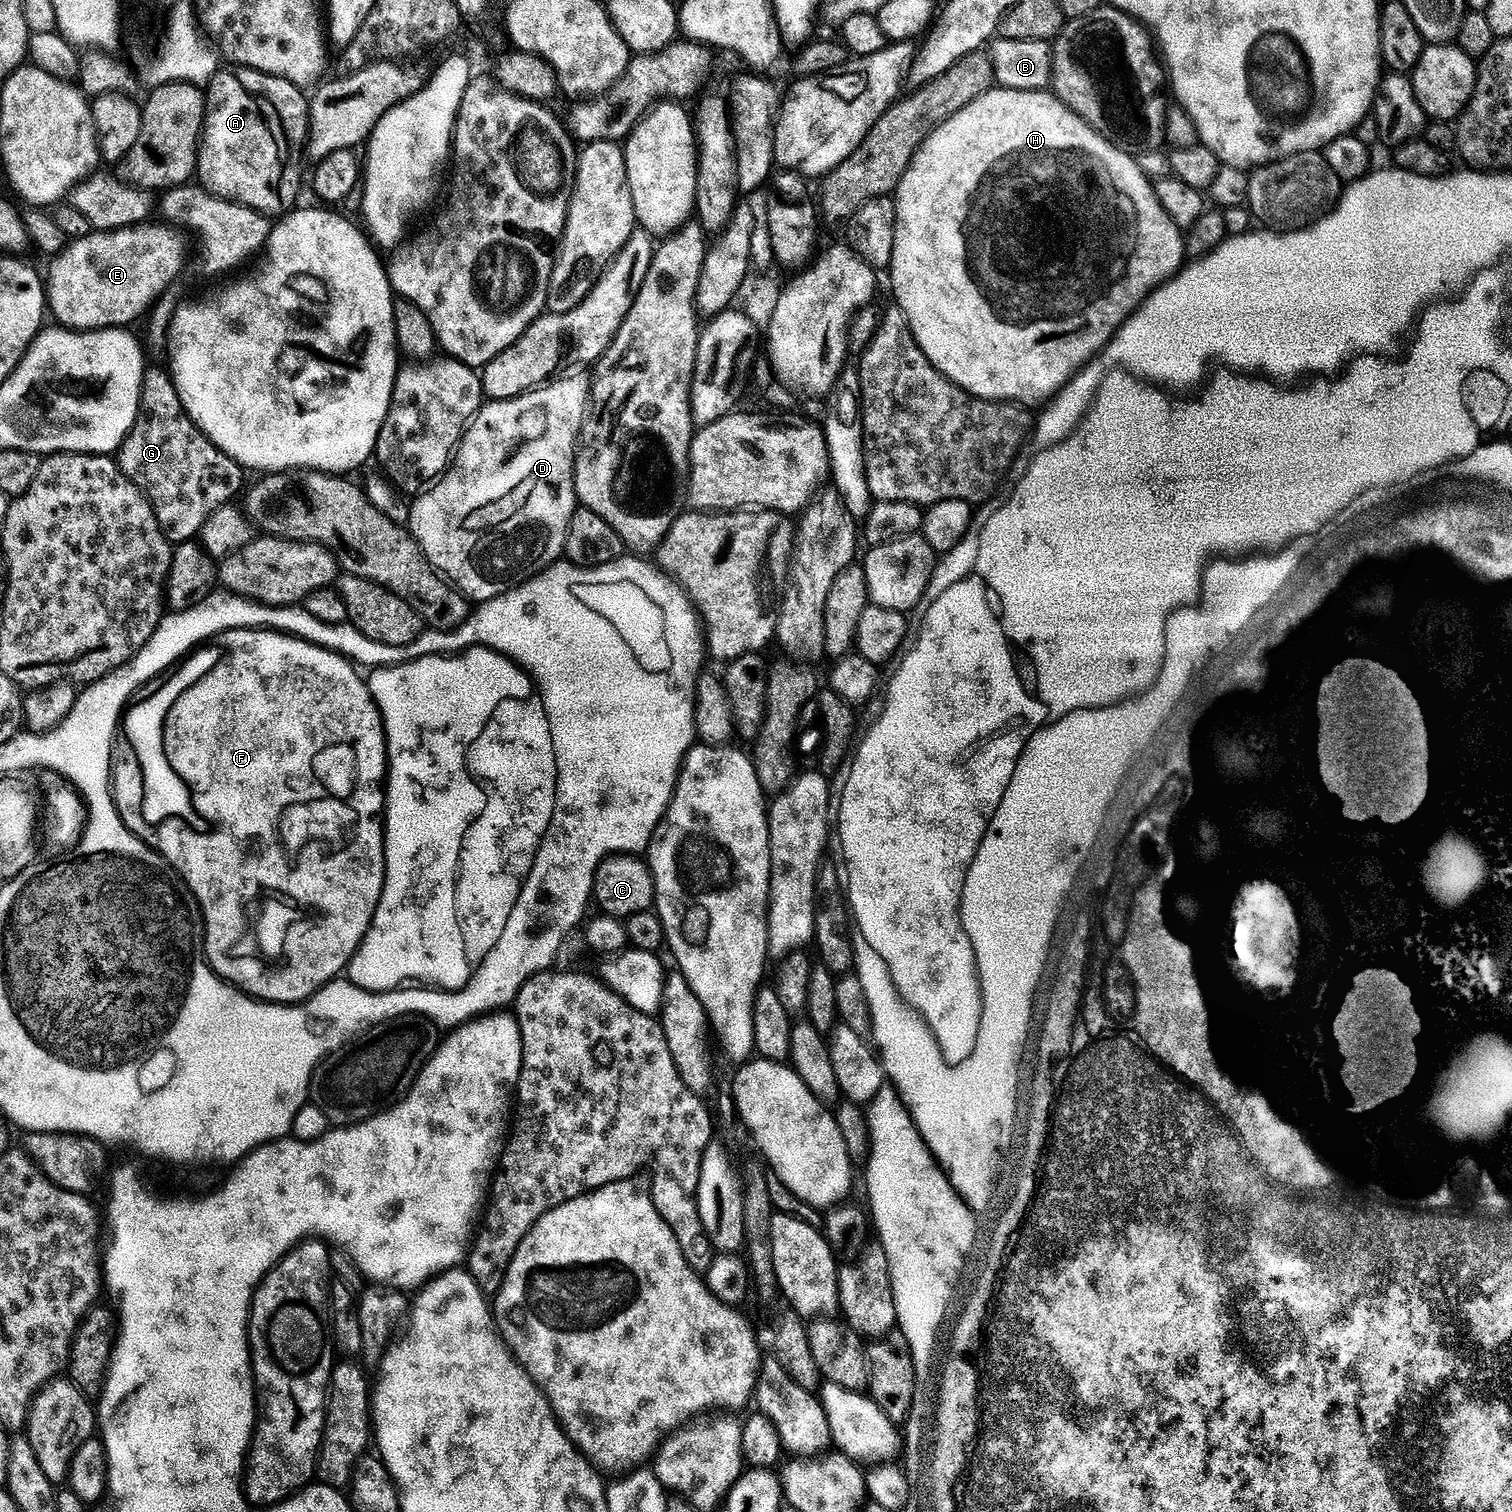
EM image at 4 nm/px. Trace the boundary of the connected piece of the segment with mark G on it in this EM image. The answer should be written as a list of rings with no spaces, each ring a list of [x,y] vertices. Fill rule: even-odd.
[[[149,367],[144,373],[140,391],[140,409],[136,415],[130,434],[118,453],[120,469],[138,485],[152,503],[158,526],[164,537],[173,544],[187,544],[195,541],[204,531],[204,524],[218,509],[225,507],[228,500],[240,487],[243,489],[245,469],[234,458],[227,456],[222,449],[188,417],[184,403],[176,389],[175,379],[167,371]]]

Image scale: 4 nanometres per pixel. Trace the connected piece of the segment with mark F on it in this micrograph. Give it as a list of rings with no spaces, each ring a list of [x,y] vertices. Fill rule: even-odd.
[[[270,624],[270,626],[269,626],[269,627],[268,627],[268,629],[267,629],[267,628],[230,628],[230,629],[227,629],[227,628],[225,628],[225,627],[223,627],[223,628],[220,628],[220,629],[217,629],[217,630],[216,630],[216,632],[209,632],[209,634],[207,634],[207,635],[206,635],[206,636],[202,636],[202,637],[201,637],[201,638],[199,638],[199,639],[198,639],[198,640],[196,640],[196,641],[195,641],[195,643],[191,643],[191,644],[189,644],[189,646],[188,646],[188,648],[210,648],[210,650],[216,650],[216,648],[222,648],[222,662],[220,662],[220,664],[218,664],[218,668],[216,668],[216,670],[212,670],[212,672],[210,672],[210,676],[208,676],[208,678],[206,678],[206,680],[204,680],[204,682],[202,682],[202,684],[198,684],[198,686],[194,686],[194,688],[193,688],[193,689],[191,689],[191,690],[186,690],[186,691],[185,691],[185,692],[184,692],[184,691],[182,691],[182,684],[184,684],[184,682],[182,682],[182,680],[184,680],[184,676],[182,676],[182,678],[180,678],[180,682],[178,682],[178,678],[176,678],[176,680],[174,680],[174,686],[170,686],[170,688],[162,688],[162,690],[160,690],[160,691],[156,691],[156,690],[151,690],[151,692],[149,692],[149,691],[147,691],[147,690],[145,690],[145,691],[143,691],[143,696],[144,696],[144,698],[151,698],[151,700],[154,700],[154,702],[160,702],[160,708],[166,708],[166,712],[164,712],[164,718],[162,718],[162,726],[160,726],[160,744],[162,744],[162,754],[164,754],[164,760],[166,760],[166,764],[168,764],[168,768],[170,768],[170,770],[172,770],[172,774],[174,774],[174,776],[176,776],[176,778],[178,778],[178,780],[180,780],[180,784],[182,784],[182,788],[184,788],[184,792],[186,792],[186,798],[188,798],[188,806],[190,806],[190,812],[192,812],[192,818],[188,818],[188,816],[184,816],[184,814],[180,814],[180,816],[178,816],[178,820],[176,820],[176,826],[174,826],[174,828],[172,828],[172,830],[170,830],[170,832],[168,832],[168,834],[166,834],[166,836],[162,836],[162,842],[160,842],[160,844],[159,844],[159,846],[158,846],[158,847],[156,847],[156,851],[157,851],[157,852],[159,852],[159,853],[160,853],[160,855],[161,855],[161,856],[163,856],[163,857],[164,857],[164,859],[165,859],[165,860],[167,860],[167,861],[168,861],[168,863],[169,863],[169,864],[171,864],[171,866],[172,866],[172,868],[173,868],[173,869],[174,869],[174,871],[176,871],[176,872],[177,872],[177,873],[178,873],[178,874],[179,874],[179,876],[181,876],[181,878],[182,878],[182,879],[184,879],[184,880],[185,880],[185,882],[187,882],[187,884],[188,884],[188,889],[189,889],[189,890],[191,890],[191,892],[192,892],[192,893],[193,893],[193,894],[194,894],[194,895],[195,895],[195,896],[196,896],[196,901],[198,901],[198,902],[199,902],[199,903],[200,903],[200,912],[201,912],[201,913],[202,913],[202,914],[206,914],[206,917],[207,917],[207,921],[206,921],[206,943],[207,943],[207,957],[206,957],[206,959],[207,959],[207,961],[208,961],[208,963],[209,963],[209,964],[211,964],[211,966],[212,966],[212,968],[213,968],[213,969],[214,969],[214,971],[215,971],[215,972],[216,972],[216,975],[217,975],[217,976],[219,976],[219,977],[220,977],[220,979],[221,979],[221,980],[223,980],[223,981],[225,981],[225,982],[227,982],[227,983],[229,983],[229,984],[231,984],[231,985],[233,985],[233,986],[235,986],[235,987],[237,987],[237,988],[239,988],[239,989],[240,989],[240,991],[241,991],[241,992],[243,992],[243,993],[245,993],[245,994],[247,994],[247,995],[249,995],[249,996],[251,996],[251,997],[253,997],[253,998],[255,998],[255,999],[257,999],[257,1000],[259,1000],[259,1001],[261,1001],[261,1002],[267,1002],[267,1003],[270,1003],[270,1004],[287,1004],[287,1005],[289,1005],[289,1006],[291,1006],[291,1005],[294,1005],[294,1004],[303,1004],[303,1003],[304,1003],[304,1001],[305,1001],[305,1000],[307,1000],[307,999],[308,999],[308,997],[310,997],[310,996],[312,996],[312,995],[313,995],[313,994],[315,994],[315,993],[316,993],[316,992],[317,992],[317,991],[318,991],[318,989],[320,989],[320,988],[324,988],[324,987],[325,987],[325,986],[326,986],[326,985],[327,985],[327,984],[328,984],[328,983],[329,983],[329,982],[330,982],[330,981],[332,981],[332,980],[335,980],[335,979],[337,979],[337,977],[339,977],[339,976],[340,976],[340,975],[341,975],[341,973],[343,973],[343,972],[340,972],[340,971],[342,971],[342,970],[343,970],[343,968],[344,968],[344,971],[345,971],[345,969],[347,969],[347,968],[348,968],[348,967],[349,967],[349,965],[351,965],[351,963],[352,963],[352,956],[353,956],[353,955],[354,955],[354,954],[355,954],[355,953],[356,953],[356,952],[357,952],[357,951],[358,951],[358,950],[359,950],[359,948],[360,948],[360,944],[361,944],[361,942],[363,942],[363,941],[364,941],[364,939],[365,939],[365,938],[366,938],[366,934],[367,934],[367,933],[368,933],[368,931],[369,931],[369,930],[370,930],[370,926],[371,926],[371,925],[372,925],[372,919],[373,919],[373,918],[374,918],[374,914],[375,914],[375,913],[376,913],[376,911],[377,911],[377,910],[378,910],[378,902],[379,902],[379,901],[380,901],[380,899],[381,899],[381,898],[382,898],[382,890],[383,890],[383,889],[384,889],[384,818],[385,818],[385,815],[386,815],[386,777],[387,777],[387,774],[388,774],[388,745],[387,745],[387,743],[386,743],[386,741],[385,741],[385,739],[384,739],[384,720],[383,720],[383,719],[382,719],[382,717],[380,717],[380,707],[378,707],[378,705],[377,705],[377,704],[376,704],[376,700],[375,700],[375,699],[374,699],[374,697],[373,697],[373,696],[372,696],[372,691],[370,691],[370,689],[368,689],[368,686],[367,686],[367,683],[366,683],[366,680],[365,680],[365,677],[364,677],[364,676],[363,676],[363,675],[362,675],[362,676],[361,676],[361,677],[360,677],[360,676],[359,676],[359,674],[358,674],[358,673],[356,673],[356,671],[358,671],[358,668],[357,668],[357,665],[356,665],[356,664],[355,664],[355,663],[353,663],[353,661],[351,661],[351,660],[349,660],[349,659],[348,659],[348,657],[347,657],[347,656],[342,656],[342,655],[340,655],[340,653],[338,653],[338,652],[332,652],[332,651],[330,651],[330,649],[329,649],[329,648],[323,648],[323,647],[322,647],[322,646],[318,646],[318,645],[317,645],[317,644],[312,644],[312,643],[311,643],[311,642],[310,642],[310,638],[305,638],[305,637],[304,637],[304,634],[300,634],[300,632],[294,632],[294,630],[288,630],[288,628],[281,628],[281,627],[280,627],[280,626],[279,626],[279,625],[277,625],[277,624]],[[238,848],[242,848],[242,850],[244,850],[244,848],[254,848],[254,852],[256,852],[256,856],[260,856],[260,860],[258,860],[258,862],[256,862],[256,864],[250,864],[250,866],[246,866],[246,868],[250,868],[250,870],[246,870],[246,872],[250,872],[250,874],[258,874],[258,876],[250,876],[250,878],[246,878],[246,874],[244,874],[244,876],[242,876],[242,858],[240,858],[240,854],[238,854]],[[252,878],[256,878],[256,880],[264,880],[264,884],[252,884],[252,882],[250,882],[250,884],[248,884],[248,880],[252,880]],[[246,894],[256,894],[256,902],[258,902],[258,908],[260,908],[260,924],[264,924],[264,930],[266,930],[266,932],[264,932],[264,934],[268,934],[268,938],[264,938],[264,942],[262,942],[262,960],[260,960],[260,962],[258,962],[258,964],[256,964],[256,966],[254,966],[254,940],[252,940],[252,942],[250,942],[250,944],[248,944],[248,946],[244,946],[244,948],[242,948],[242,950],[240,950],[240,952],[238,952],[238,960],[230,960],[230,956],[226,956],[226,952],[228,952],[228,948],[230,948],[230,946],[232,946],[232,944],[234,944],[234,940],[236,940],[236,938],[238,938],[238,936],[240,936],[240,930],[242,930],[242,914],[240,914],[240,910],[242,910],[242,904],[244,904],[244,900],[242,900],[242,898],[244,898],[244,896],[246,896]],[[272,904],[280,904],[280,906],[282,906],[282,908],[284,908],[284,910],[288,910],[288,914],[272,914],[272,916],[274,916],[274,922],[272,922],[272,924],[270,924],[270,922],[268,922],[268,920],[264,920],[264,918],[268,918],[268,916],[266,916],[266,914],[268,914],[268,910],[270,910],[270,908],[272,908]],[[282,916],[288,916],[288,918],[290,918],[290,920],[288,920],[288,924],[286,924],[286,922],[284,922],[284,924],[282,924],[282,928],[284,928],[284,942],[280,942],[280,938],[282,938],[282,932],[278,932],[278,922],[276,922],[276,920],[278,920],[278,918],[282,918]],[[272,928],[274,928],[274,930],[276,930],[276,932],[274,932],[274,936],[276,936],[276,938],[278,938],[278,940],[276,940],[276,944],[282,944],[282,974],[276,974],[276,952],[270,952],[270,950],[272,950],[272,948],[270,948],[270,946],[272,946]]]

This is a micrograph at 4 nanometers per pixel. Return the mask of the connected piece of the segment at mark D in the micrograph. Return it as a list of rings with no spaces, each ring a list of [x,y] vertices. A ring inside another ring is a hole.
[[[568,376],[565,380],[560,379],[553,379],[547,386],[534,388],[530,392],[523,392],[520,396],[515,396],[509,400],[488,400],[484,403],[480,407],[480,413],[468,425],[468,431],[464,433],[464,439],[460,441],[460,447],[456,449],[455,457],[448,471],[435,484],[419,493],[413,499],[416,501],[411,501],[406,524],[411,531],[412,537],[420,543],[426,558],[433,564],[436,571],[447,577],[459,591],[468,597],[469,601],[474,602],[474,594],[486,592],[484,588],[488,588],[488,586],[480,578],[480,574],[478,574],[478,570],[474,566],[474,558],[470,558],[472,556],[472,546],[474,546],[474,536],[460,530],[460,526],[464,524],[464,520],[468,518],[470,512],[474,512],[476,508],[480,508],[480,506],[484,506],[484,504],[488,504],[492,500],[496,500],[496,596],[502,596],[505,592],[509,592],[511,588],[515,588],[516,585],[532,579],[533,576],[538,575],[538,573],[550,567],[551,564],[557,563],[564,556],[570,518],[576,513],[578,507],[576,498],[576,453],[582,429],[586,424],[586,413],[590,407],[590,380],[589,377],[584,376]]]

